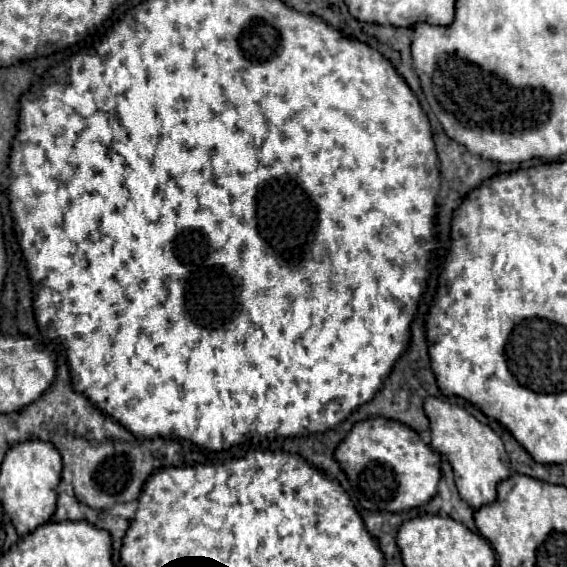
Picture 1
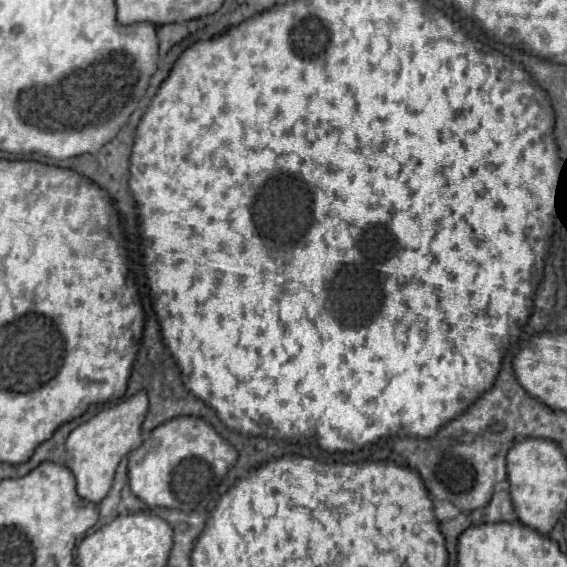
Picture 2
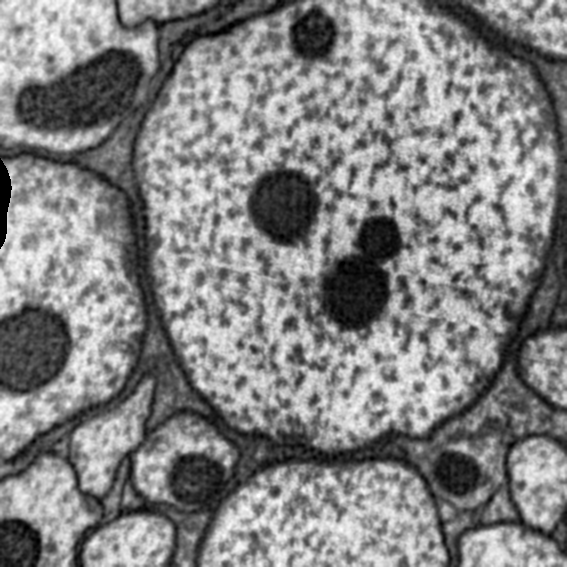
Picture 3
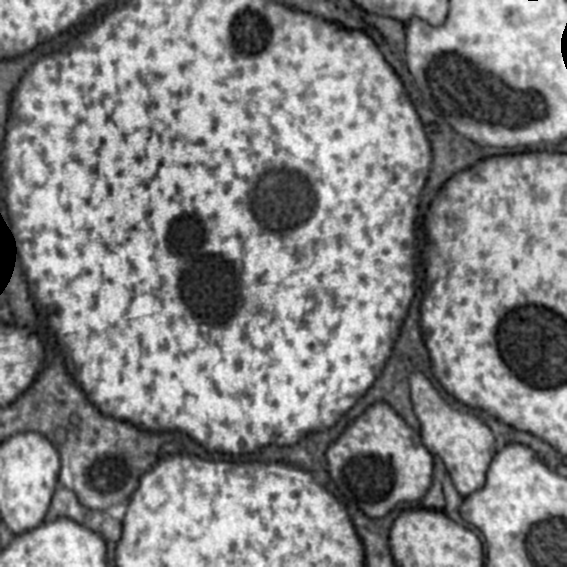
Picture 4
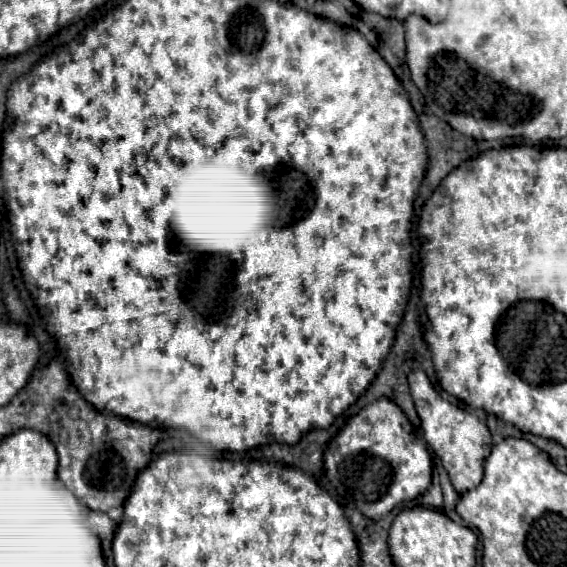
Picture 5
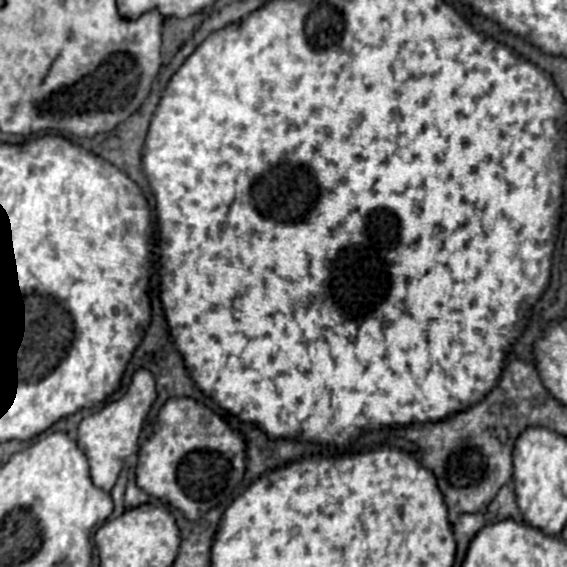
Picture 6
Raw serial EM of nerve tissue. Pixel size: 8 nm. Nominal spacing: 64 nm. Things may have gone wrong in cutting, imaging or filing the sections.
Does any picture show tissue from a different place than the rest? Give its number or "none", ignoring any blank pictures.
none

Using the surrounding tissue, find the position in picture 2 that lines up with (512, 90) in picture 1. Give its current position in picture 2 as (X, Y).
(54, 90)

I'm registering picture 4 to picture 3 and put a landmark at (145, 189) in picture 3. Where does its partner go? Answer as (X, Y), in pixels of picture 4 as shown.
(421, 189)

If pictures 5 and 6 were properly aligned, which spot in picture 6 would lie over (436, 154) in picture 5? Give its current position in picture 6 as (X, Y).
(130, 154)

